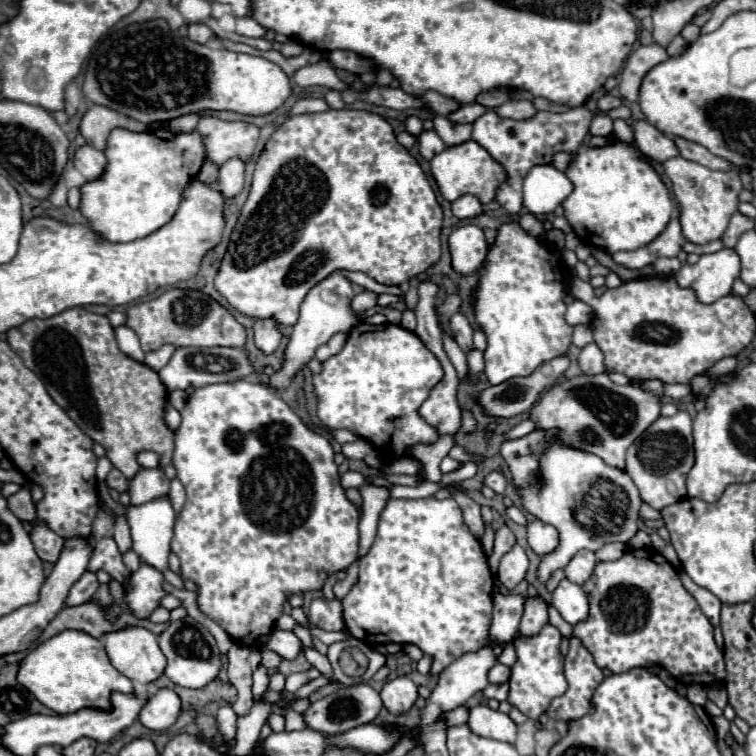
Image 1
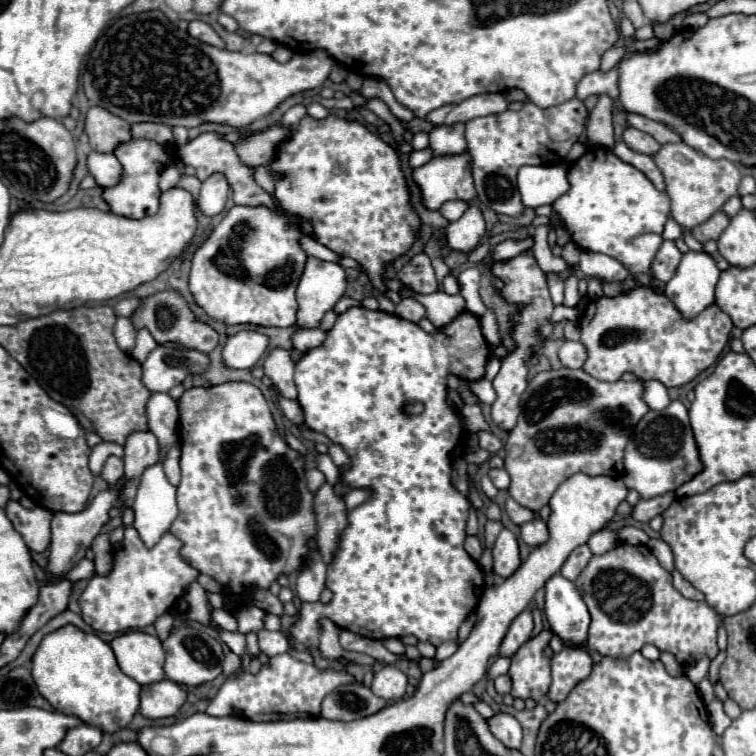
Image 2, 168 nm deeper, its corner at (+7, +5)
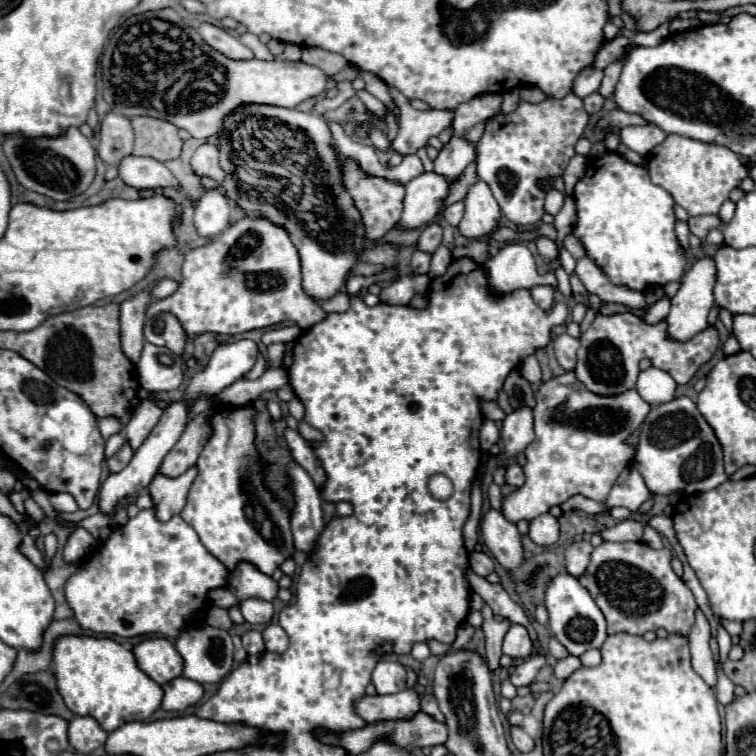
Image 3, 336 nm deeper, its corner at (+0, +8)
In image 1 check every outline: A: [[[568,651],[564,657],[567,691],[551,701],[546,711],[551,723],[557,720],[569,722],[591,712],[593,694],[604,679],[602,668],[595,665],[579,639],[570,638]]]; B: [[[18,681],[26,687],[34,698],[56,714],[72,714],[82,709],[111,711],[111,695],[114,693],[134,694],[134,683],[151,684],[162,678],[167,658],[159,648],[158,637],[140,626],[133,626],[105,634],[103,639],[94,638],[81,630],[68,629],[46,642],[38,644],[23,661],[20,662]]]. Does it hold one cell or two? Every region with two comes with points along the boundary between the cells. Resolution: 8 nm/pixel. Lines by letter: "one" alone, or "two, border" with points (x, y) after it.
A: one
B: two, border (102, 639), (110, 662), (133, 683)

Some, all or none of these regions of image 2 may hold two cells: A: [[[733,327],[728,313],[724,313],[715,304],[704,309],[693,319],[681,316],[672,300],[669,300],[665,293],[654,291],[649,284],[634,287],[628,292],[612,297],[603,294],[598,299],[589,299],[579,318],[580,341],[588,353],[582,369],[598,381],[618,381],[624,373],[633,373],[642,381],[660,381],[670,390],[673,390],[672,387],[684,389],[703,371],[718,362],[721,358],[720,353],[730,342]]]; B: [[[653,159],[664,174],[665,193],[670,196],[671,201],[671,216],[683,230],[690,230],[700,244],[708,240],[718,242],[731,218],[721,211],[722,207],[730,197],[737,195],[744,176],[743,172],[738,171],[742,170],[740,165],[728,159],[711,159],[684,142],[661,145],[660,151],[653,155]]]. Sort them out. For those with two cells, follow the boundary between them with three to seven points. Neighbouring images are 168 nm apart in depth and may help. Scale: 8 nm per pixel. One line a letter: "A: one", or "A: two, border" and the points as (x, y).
A: one
B: two, border (720, 211), (714, 212), (705, 221), (690, 230)

